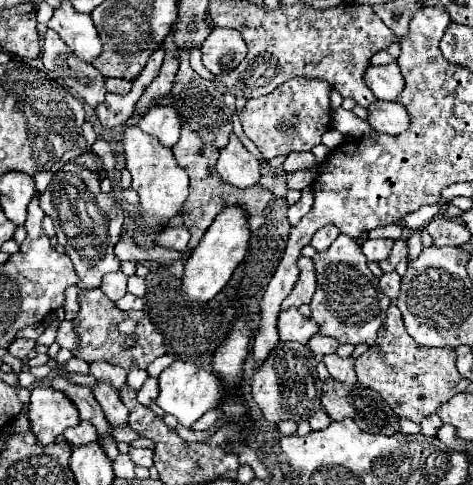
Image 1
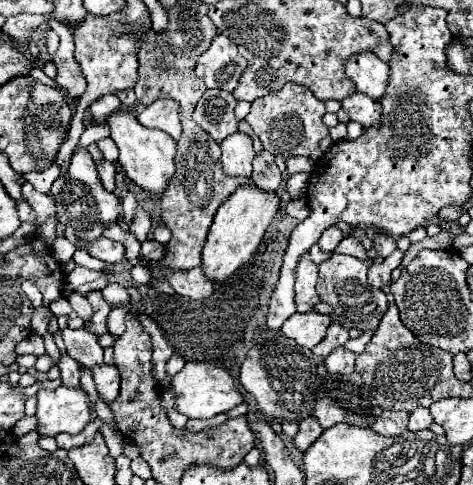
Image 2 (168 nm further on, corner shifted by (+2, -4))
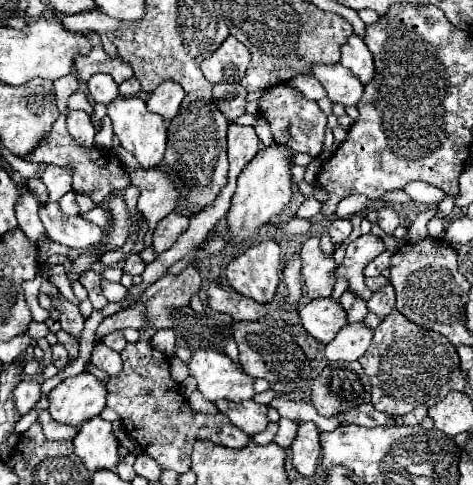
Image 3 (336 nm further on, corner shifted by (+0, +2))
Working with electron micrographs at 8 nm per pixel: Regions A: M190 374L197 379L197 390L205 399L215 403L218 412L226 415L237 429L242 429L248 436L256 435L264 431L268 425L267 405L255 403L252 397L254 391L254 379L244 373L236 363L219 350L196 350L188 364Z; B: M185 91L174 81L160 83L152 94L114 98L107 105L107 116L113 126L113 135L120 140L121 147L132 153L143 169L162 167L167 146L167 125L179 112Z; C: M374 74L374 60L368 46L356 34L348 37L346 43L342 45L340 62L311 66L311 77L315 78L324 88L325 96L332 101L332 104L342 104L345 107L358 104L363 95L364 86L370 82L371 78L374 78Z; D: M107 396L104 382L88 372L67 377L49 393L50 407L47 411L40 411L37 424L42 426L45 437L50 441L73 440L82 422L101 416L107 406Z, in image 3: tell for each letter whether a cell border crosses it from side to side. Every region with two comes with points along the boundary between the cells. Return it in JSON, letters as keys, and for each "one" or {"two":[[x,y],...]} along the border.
{"A":{"two":[[251,400],[247,399],[236,402],[228,398],[221,398],[215,404]]},"B":{"two":[[145,96],[147,108],[157,112],[167,122]]},"C":{"two":[[338,62],[345,66],[364,85]]},"D":{"two":[[48,410],[55,420],[77,428]]}}

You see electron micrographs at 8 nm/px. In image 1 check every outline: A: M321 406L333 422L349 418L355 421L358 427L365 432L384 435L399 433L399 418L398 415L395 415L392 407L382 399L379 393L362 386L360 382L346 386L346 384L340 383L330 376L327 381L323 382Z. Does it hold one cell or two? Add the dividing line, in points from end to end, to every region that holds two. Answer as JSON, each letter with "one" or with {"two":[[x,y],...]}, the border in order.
{"A":"one"}

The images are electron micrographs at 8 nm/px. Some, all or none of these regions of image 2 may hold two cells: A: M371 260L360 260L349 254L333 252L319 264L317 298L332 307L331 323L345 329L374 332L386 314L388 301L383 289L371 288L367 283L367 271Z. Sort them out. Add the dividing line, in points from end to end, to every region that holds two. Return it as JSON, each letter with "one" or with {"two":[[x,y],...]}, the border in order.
{"A":"one"}

